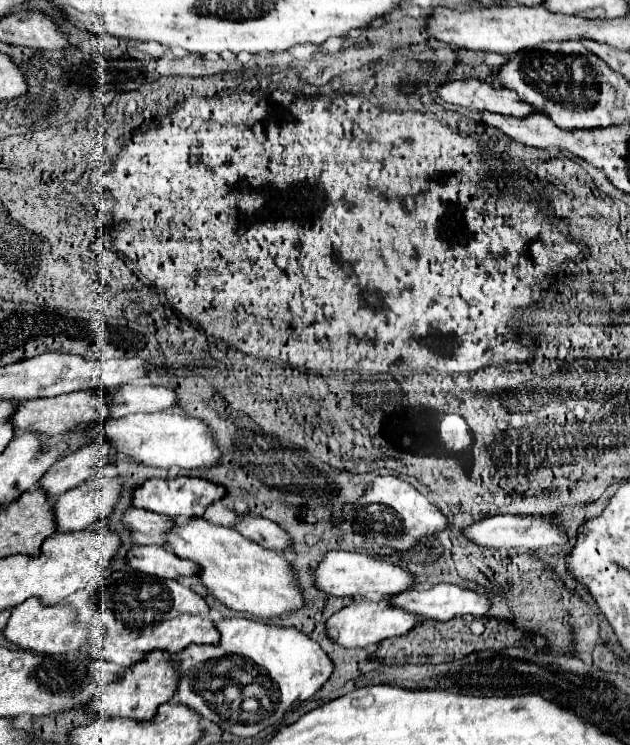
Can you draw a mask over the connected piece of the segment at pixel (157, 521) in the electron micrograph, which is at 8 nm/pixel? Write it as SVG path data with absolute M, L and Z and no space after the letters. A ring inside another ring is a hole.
M130 507L122 515L122 523L130 529L130 537L138 545L166 545L164 533L172 521L164 515Z

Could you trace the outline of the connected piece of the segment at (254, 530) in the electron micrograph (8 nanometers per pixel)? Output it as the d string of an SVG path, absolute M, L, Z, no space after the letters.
M240 515L240 521L234 523L234 529L238 529L244 537L260 543L266 549L278 549L286 551L288 549L288 535L270 519L264 517L254 517L254 515Z

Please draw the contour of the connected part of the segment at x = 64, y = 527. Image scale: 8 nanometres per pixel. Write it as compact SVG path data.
M100 479L98 483L82 483L52 501L56 533L84 531L94 521L106 517L114 505L112 495L120 495L122 479Z

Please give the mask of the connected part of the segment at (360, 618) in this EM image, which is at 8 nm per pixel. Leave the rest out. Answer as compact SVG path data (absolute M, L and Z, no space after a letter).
M360 601L360 603L350 603L348 607L336 611L326 621L326 635L342 647L370 647L370 645L380 643L382 639L406 635L406 631L410 631L410 627L414 627L414 621L416 621L416 617L412 613L392 607L388 601L376 601L376 603Z

